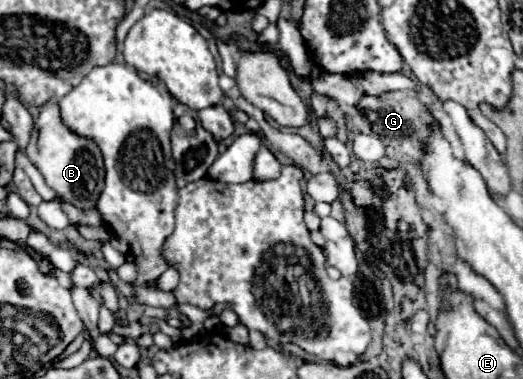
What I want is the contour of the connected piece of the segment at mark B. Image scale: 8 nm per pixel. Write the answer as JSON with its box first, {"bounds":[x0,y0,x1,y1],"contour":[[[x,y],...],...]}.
{"bounds":[25,102,105,210],"contour":[[[55,102],[45,104],[33,124],[35,124],[35,136],[33,140],[29,140],[25,152],[29,160],[37,166],[37,170],[43,174],[47,186],[51,186],[65,202],[73,204],[79,210],[95,208],[105,178],[103,156],[97,144],[93,144],[93,140],[85,140],[69,132],[69,128],[65,128],[65,124],[61,122],[59,108]]]}

